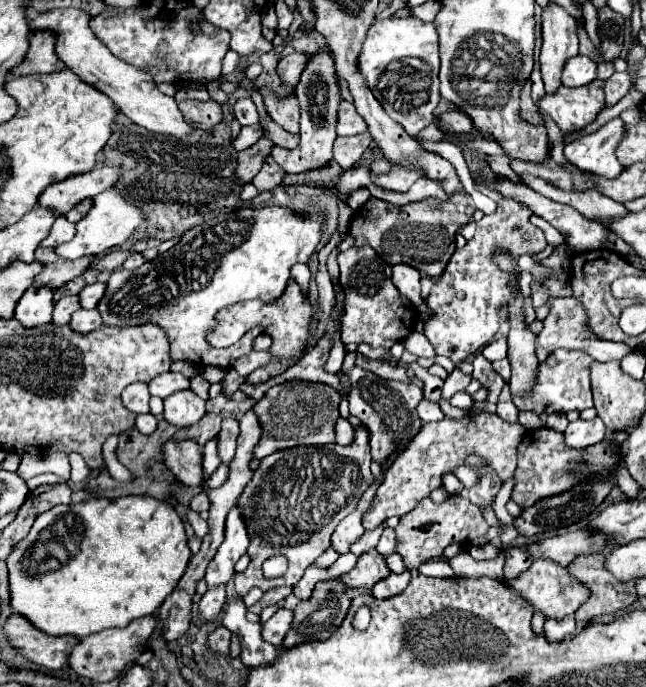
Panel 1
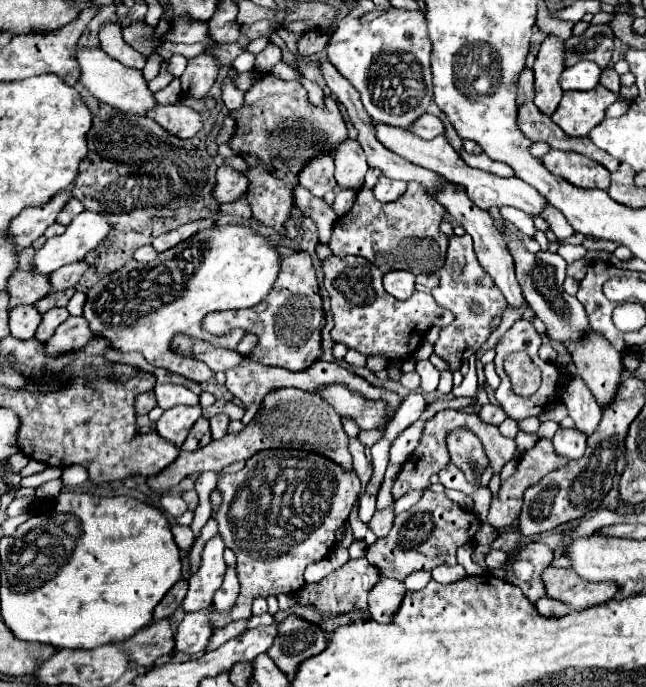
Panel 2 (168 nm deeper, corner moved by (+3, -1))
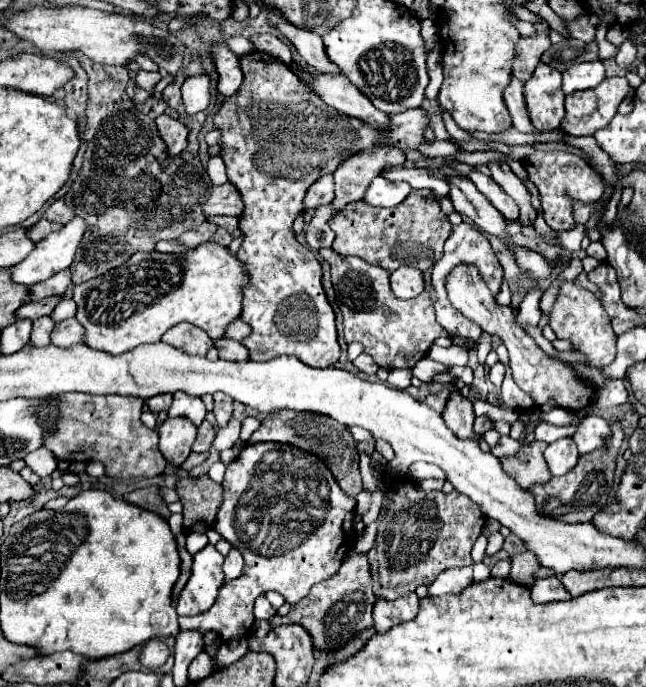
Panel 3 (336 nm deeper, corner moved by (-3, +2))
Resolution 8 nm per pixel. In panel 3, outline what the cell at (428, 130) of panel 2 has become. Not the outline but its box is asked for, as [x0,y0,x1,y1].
[214,52,434,368]

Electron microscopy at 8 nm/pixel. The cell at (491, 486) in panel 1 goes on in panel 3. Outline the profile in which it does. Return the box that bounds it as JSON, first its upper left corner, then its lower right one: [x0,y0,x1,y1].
[442,390,482,440]

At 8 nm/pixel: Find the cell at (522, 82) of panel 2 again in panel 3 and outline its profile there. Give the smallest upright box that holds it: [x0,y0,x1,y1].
[514,22,550,82]

